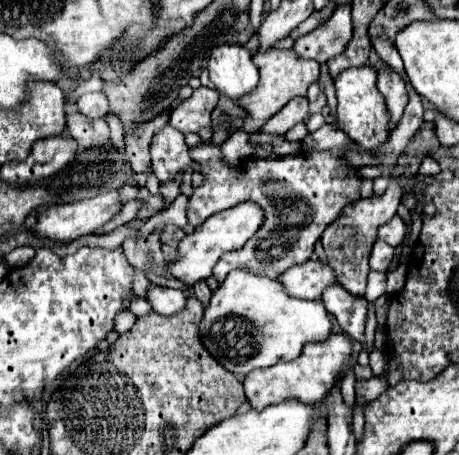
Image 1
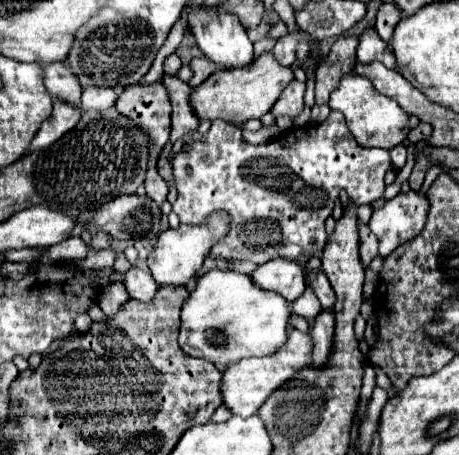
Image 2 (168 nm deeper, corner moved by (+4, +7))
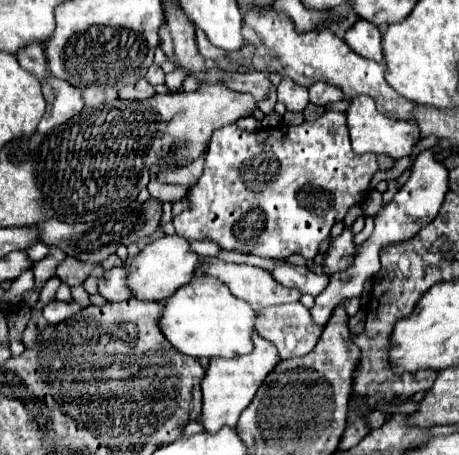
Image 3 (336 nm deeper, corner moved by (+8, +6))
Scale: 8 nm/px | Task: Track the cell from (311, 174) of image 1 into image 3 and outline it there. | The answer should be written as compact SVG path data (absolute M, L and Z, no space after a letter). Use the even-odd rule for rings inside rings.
M326 111L320 119L304 121L302 125L278 125L276 129L254 133L226 125L212 133L204 173L188 191L190 209L178 213L172 223L178 235L192 241L216 241L224 251L252 253L268 259L284 259L298 253L314 259L332 225L342 221L346 211L362 199L376 171L378 161L374 153L358 155L352 151L346 115L338 111Z

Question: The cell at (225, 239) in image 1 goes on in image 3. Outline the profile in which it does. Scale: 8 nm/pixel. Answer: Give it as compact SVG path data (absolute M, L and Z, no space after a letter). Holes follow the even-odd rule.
M176 233L164 235L148 243L132 261L132 265L128 267L128 287L138 299L166 301L172 293L176 293L176 289L180 289L192 279L196 265L198 265L198 257L192 253L188 239Z

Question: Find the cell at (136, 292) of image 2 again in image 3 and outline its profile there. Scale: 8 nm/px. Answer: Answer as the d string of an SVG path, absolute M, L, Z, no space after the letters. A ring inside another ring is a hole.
M124 267L108 269L108 271L104 271L102 281L98 283L98 291L108 301L126 301L132 297L132 291L128 289L126 281L128 281L128 275L126 275Z

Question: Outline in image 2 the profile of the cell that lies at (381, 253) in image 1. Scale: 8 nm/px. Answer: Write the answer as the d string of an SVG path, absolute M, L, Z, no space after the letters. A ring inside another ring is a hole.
M360 224L360 262L368 266L378 256L378 240L366 224Z

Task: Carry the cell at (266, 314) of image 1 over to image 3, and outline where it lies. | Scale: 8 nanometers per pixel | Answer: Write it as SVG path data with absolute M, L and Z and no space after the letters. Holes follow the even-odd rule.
M194 275L192 281L180 287L170 299L166 299L164 313L160 317L160 329L164 337L184 355L196 359L212 357L236 357L250 353L254 333L256 311L246 301L232 297L228 285L208 275Z

